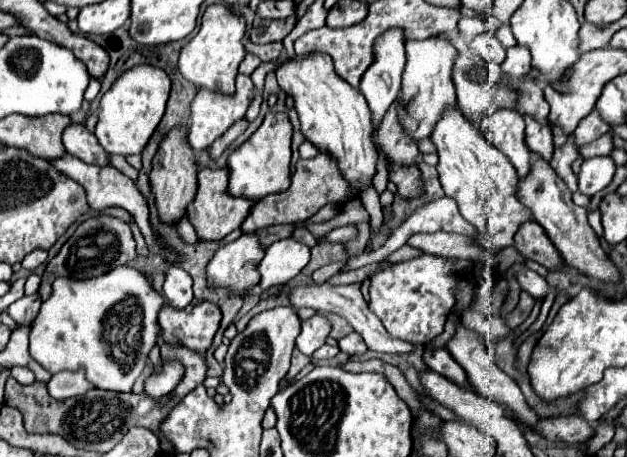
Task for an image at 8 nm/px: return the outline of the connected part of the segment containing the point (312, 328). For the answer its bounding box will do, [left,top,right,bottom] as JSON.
[297,315,331,357]

